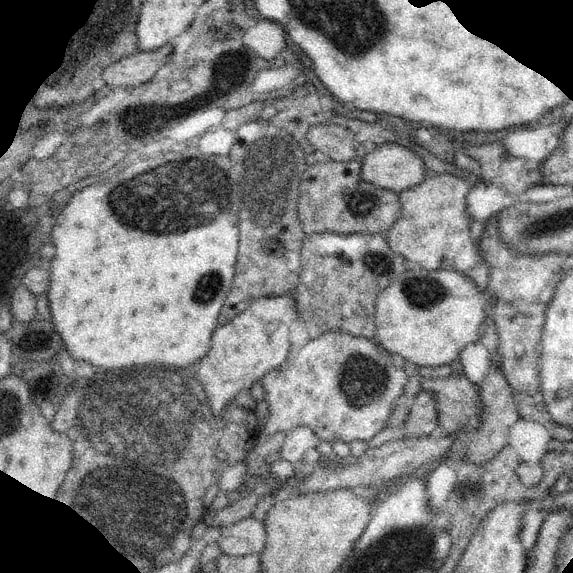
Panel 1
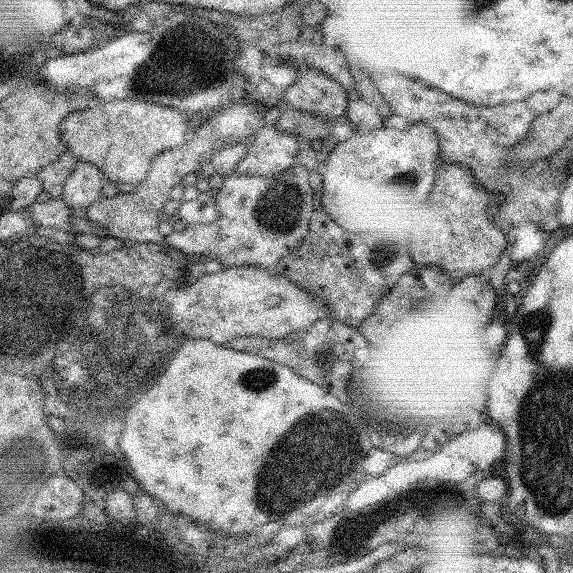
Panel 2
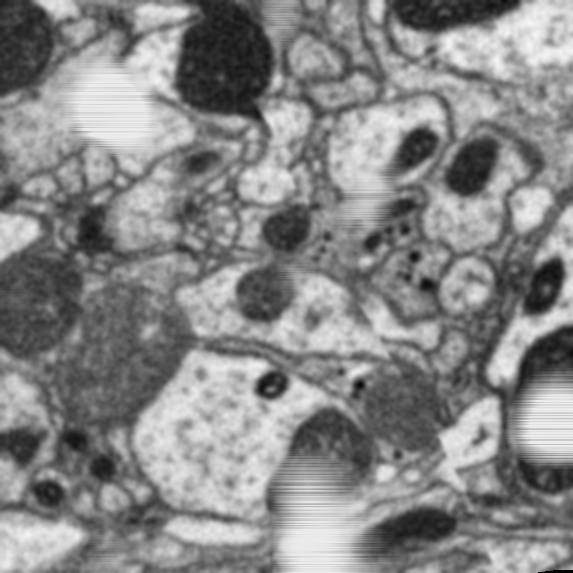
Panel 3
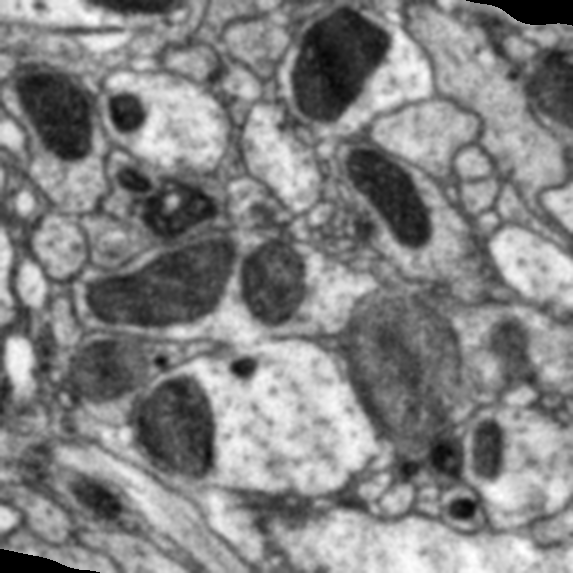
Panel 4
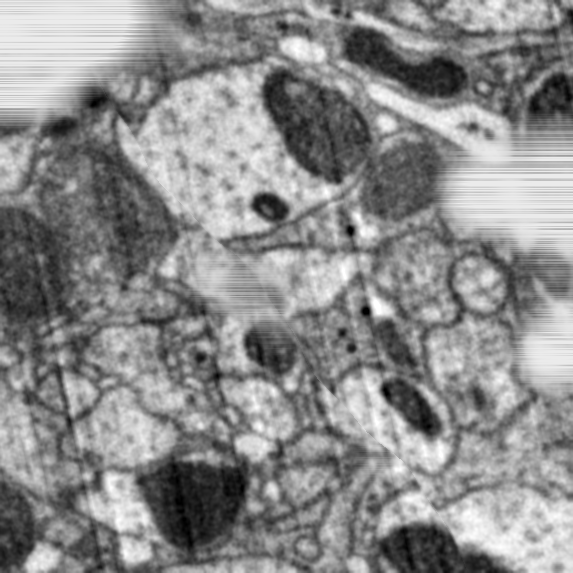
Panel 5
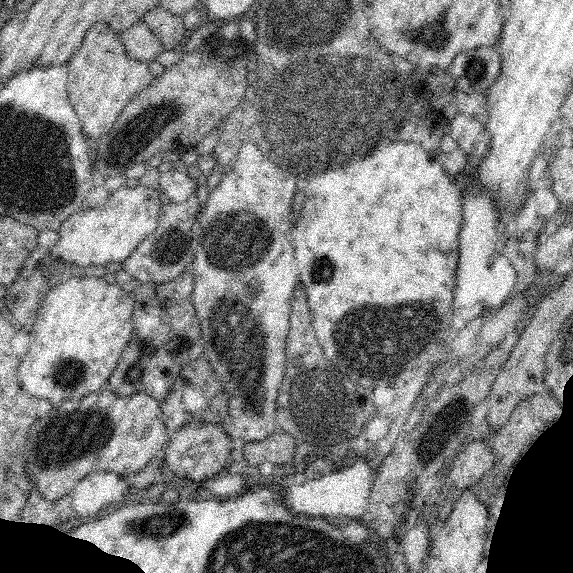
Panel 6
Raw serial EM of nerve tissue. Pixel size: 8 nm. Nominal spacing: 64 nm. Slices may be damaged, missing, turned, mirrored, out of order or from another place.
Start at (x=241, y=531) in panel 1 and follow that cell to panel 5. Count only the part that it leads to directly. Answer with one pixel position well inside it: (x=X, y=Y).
(x=81, y=396)

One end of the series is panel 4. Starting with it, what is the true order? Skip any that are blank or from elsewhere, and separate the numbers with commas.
4, 6, 3, 5, 2, 1

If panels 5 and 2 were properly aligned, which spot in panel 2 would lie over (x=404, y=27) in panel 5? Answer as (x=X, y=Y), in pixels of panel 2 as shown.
(x=396, y=557)

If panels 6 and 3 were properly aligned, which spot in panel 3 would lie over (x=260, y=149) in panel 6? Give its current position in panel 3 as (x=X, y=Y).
(x=173, y=291)

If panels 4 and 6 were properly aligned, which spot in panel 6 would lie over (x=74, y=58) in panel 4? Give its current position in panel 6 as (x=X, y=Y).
(x=4, y=431)

